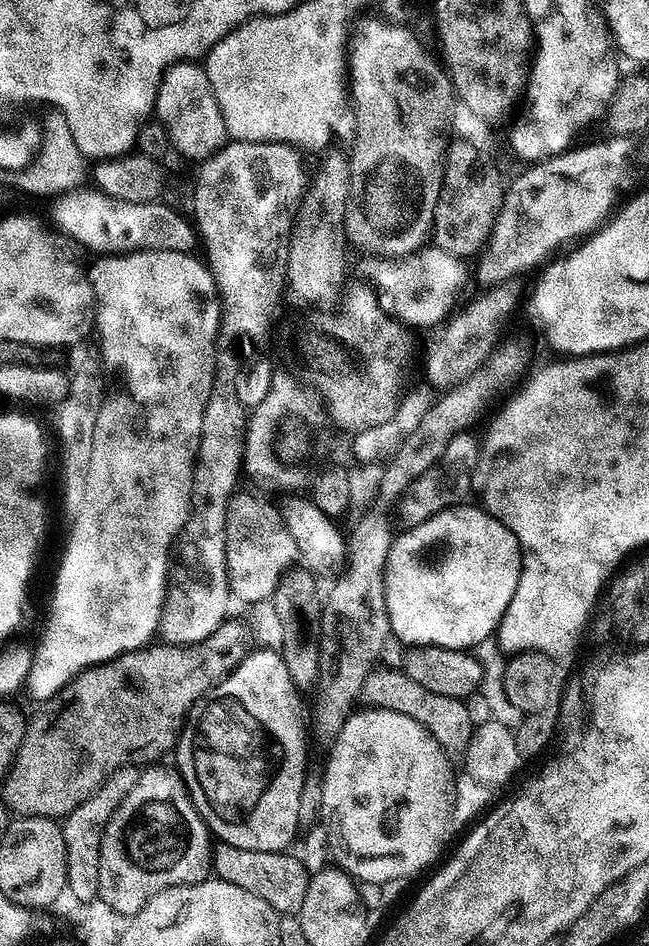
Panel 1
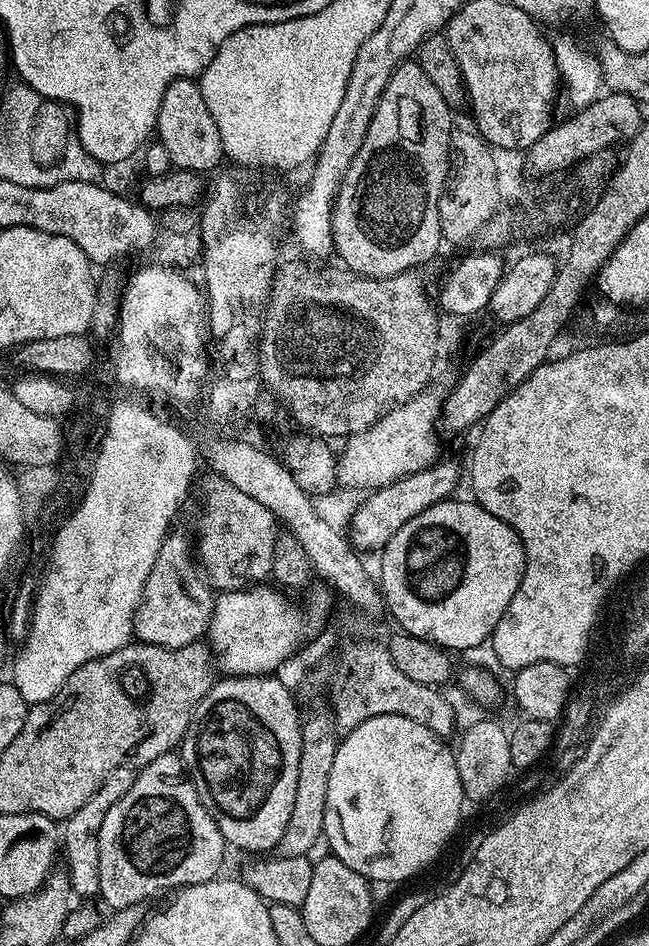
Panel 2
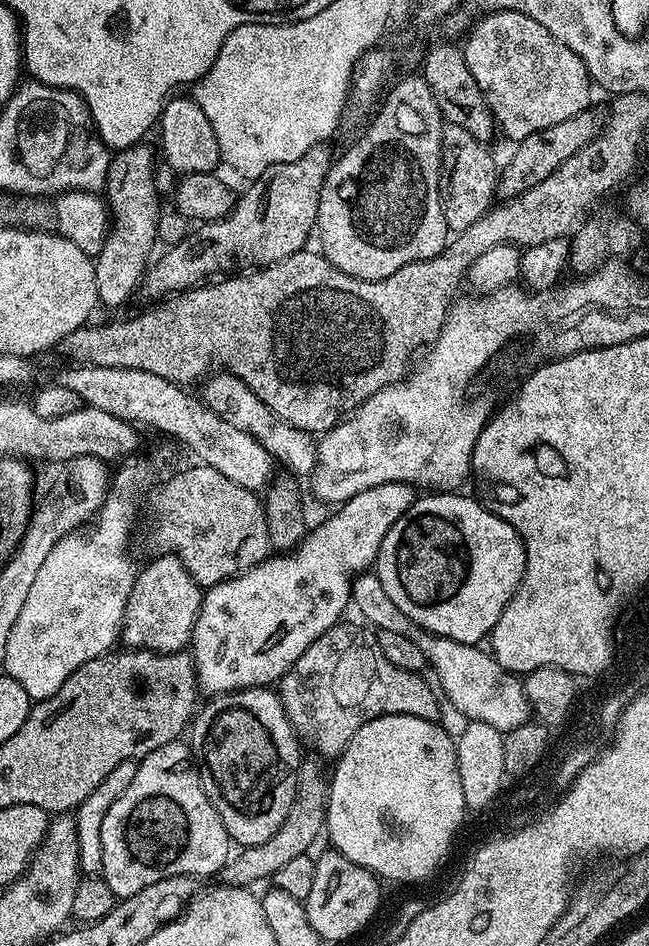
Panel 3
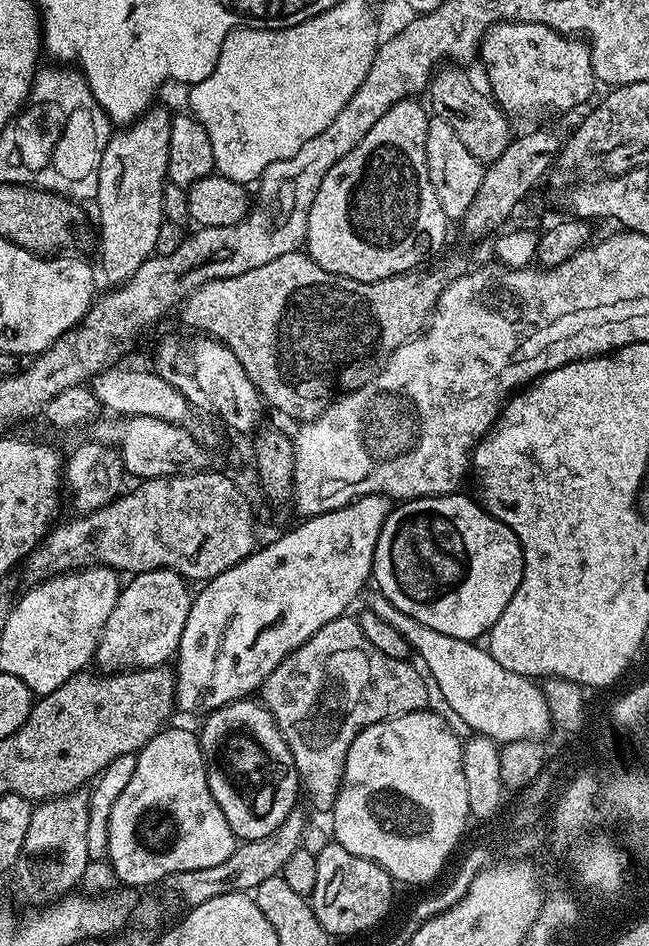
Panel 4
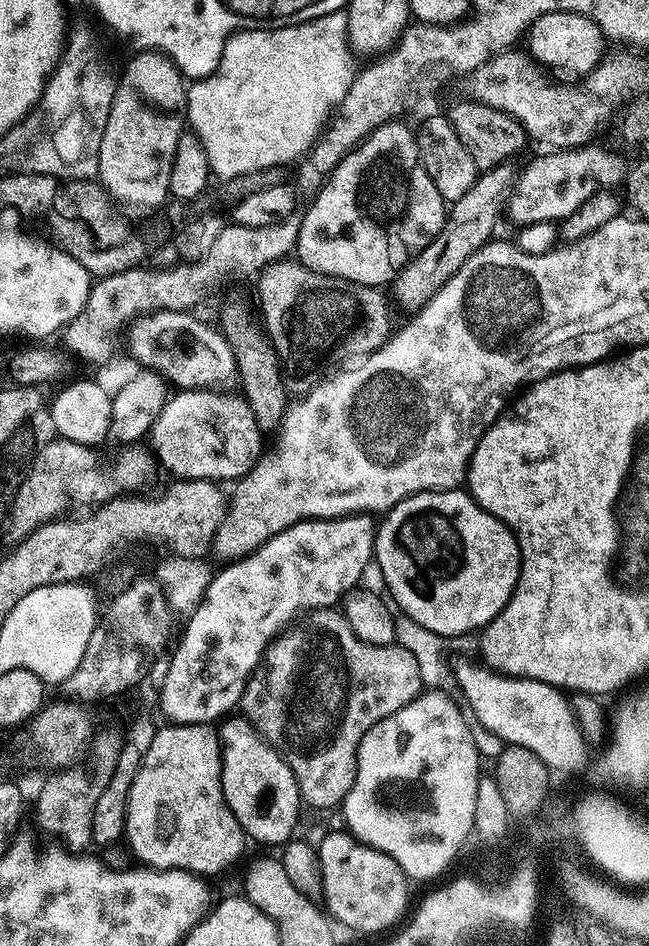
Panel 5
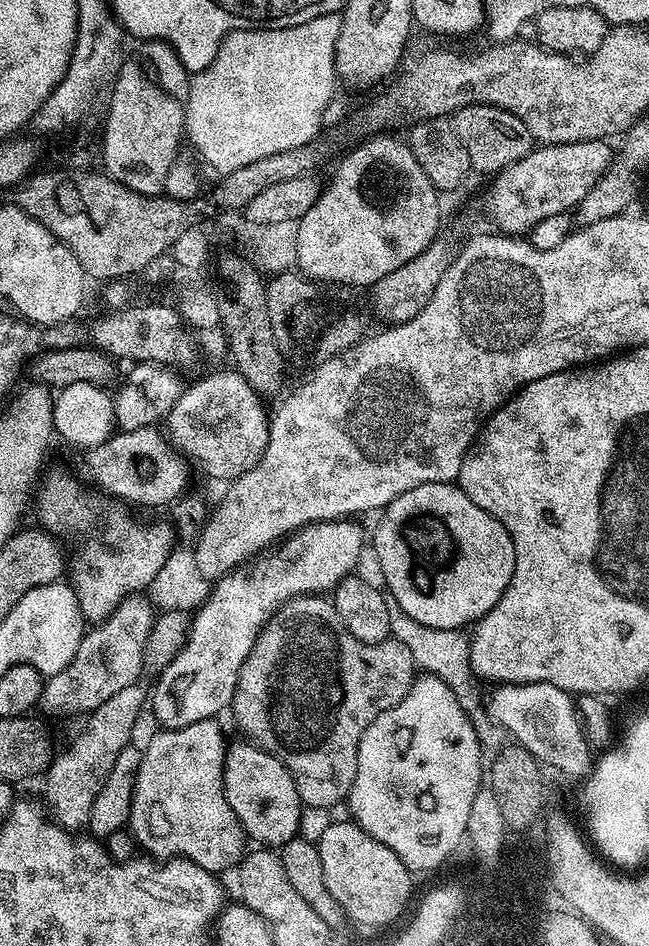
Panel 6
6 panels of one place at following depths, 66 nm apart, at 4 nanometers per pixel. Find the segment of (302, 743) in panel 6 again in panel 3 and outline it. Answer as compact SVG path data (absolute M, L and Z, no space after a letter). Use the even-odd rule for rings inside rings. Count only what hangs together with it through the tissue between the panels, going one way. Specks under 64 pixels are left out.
M341 622L336 625L336 627L331 628L330 630L326 630L323 634L316 639L312 645L308 647L307 650L302 654L302 658L298 658L298 662L294 662L294 666L290 671L288 671L285 676L281 676L278 681L278 695L280 698L280 702L284 707L286 712L286 718L292 724L293 730L296 732L297 737L301 741L307 742L309 740L310 743L316 747L315 755L320 758L325 758L324 756L332 756L331 758L339 757L340 753L344 751L345 746L348 744L349 738L358 731L362 726L366 726L366 722L370 722L371 720L378 719L381 714L399 714L402 716L417 716L418 718L426 718L427 720L439 721L440 717L440 702L442 704L441 697L438 695L437 689L427 684L424 681L425 677L423 675L407 672L406 670L402 670L398 666L394 666L394 662L390 662L388 659L384 657L382 654L382 650L376 644L375 635L369 634L367 636L366 633L363 632L360 628L351 628L347 622Z

